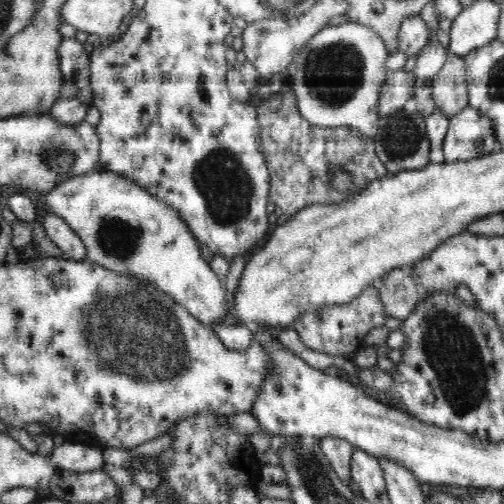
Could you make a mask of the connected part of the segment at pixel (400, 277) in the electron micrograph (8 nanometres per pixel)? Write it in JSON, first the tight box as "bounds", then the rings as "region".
{"bounds":[378,265,426,320],"region":[[[404,265],[384,274],[378,281],[380,302],[383,302],[387,316],[402,320],[426,296],[424,285],[412,281],[412,266]]]}

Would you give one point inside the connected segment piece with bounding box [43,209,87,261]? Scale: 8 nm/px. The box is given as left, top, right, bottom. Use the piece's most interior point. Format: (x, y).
(57, 229)

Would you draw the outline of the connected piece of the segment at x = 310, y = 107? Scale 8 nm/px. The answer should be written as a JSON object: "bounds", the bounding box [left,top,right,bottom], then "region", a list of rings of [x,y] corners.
{"bounds":[291,20,389,141],"region":[[[352,20],[329,27],[326,25],[299,50],[294,59],[296,67],[291,75],[291,90],[301,116],[314,126],[355,128],[374,141],[380,123],[378,100],[388,74],[386,59],[389,54],[384,41],[368,26]]]}

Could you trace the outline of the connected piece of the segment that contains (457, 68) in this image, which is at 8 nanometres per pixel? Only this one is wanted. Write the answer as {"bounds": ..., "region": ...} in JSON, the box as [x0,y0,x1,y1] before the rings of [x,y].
{"bounds":[431,52,470,120],"region":[[[448,52],[446,62],[431,83],[436,108],[449,120],[470,107],[464,58]]]}

